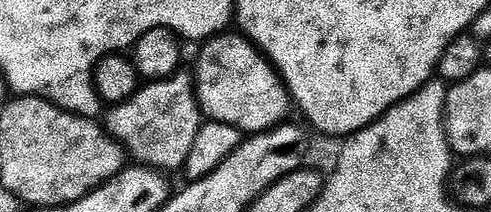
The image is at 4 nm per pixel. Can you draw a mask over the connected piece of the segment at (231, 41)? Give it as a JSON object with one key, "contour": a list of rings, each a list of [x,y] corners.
{"contour":[[[231,34],[217,35],[202,44],[203,52],[199,55],[199,73],[197,72],[198,96],[202,110],[214,122],[235,127],[240,133],[264,133],[272,130],[286,120],[283,118],[290,113],[291,107],[293,111],[293,96],[287,90],[283,76],[279,74],[262,50],[242,34]]]}

